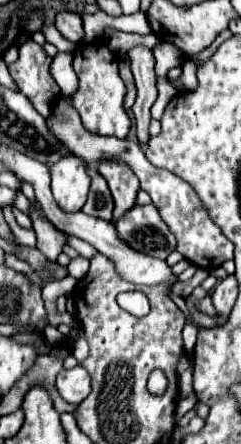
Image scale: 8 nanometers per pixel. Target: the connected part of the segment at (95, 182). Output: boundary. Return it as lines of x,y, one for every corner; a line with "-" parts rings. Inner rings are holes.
88,167
88,175
90,175
90,179
92,179
92,185
90,185
88,201
86,201
86,205
82,207
82,211
88,213
88,215
94,215
94,217
100,217
100,219
110,221
110,219
112,219
114,203
112,203
110,189
108,189
108,185
106,185
106,179
104,179
96,169
90,169
90,167

